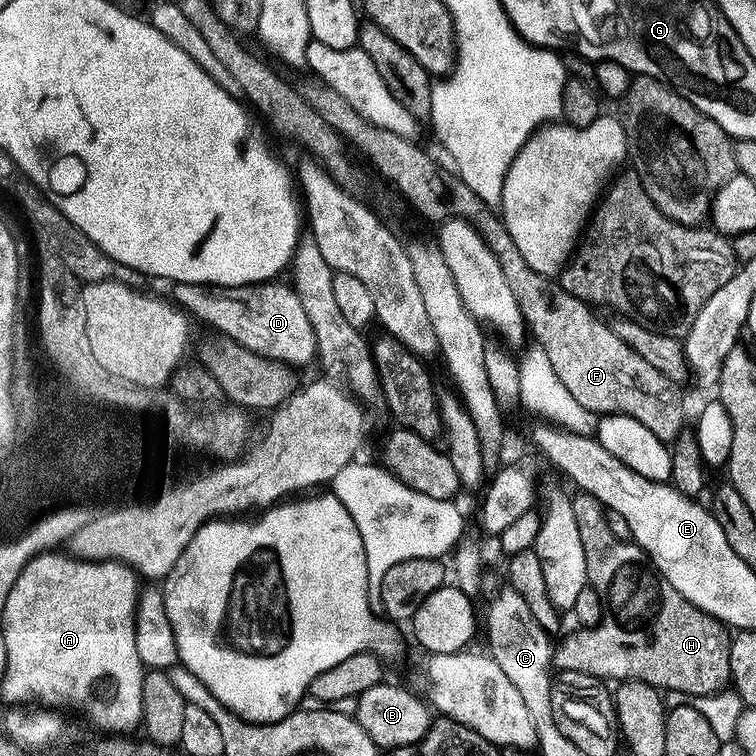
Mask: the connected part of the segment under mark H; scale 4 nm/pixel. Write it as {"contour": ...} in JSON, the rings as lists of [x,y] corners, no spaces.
{"contour":[[[576,494],[571,497],[574,522],[582,533],[582,550],[586,550],[588,582],[604,603],[601,622],[597,628],[576,632],[554,648],[554,668],[557,673],[585,672],[605,682],[637,680],[660,689],[661,693],[681,692],[686,698],[712,696],[725,691],[733,683],[731,674],[730,632],[720,621],[699,612],[690,601],[682,598],[674,586],[652,565],[646,553],[634,542],[614,538],[610,530],[608,509],[598,498]]]}

